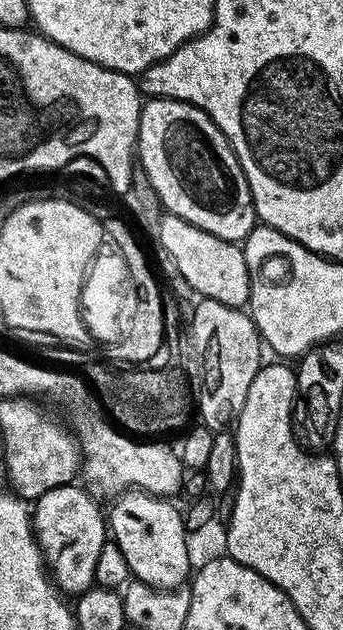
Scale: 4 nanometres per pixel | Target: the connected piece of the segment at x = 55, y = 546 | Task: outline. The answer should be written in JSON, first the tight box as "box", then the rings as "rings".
{"box":[32,483,108,595],"rings":[[[78,483],[61,485],[37,498],[38,506],[32,509],[34,536],[48,562],[53,584],[63,594],[81,595],[95,584],[96,559],[100,559],[100,551],[108,544],[107,518],[103,510],[98,510],[95,498],[87,493]]]}

